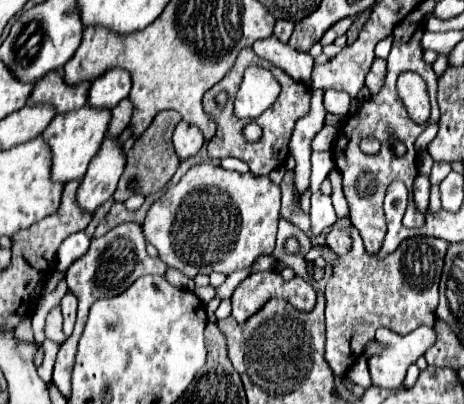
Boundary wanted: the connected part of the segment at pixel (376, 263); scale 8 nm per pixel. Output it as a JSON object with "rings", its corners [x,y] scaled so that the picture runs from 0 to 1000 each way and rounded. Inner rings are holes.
{"rings":[[[728,545],[711,564],[694,574],[700,584],[716,564],[746,564],[759,579],[759,619],[746,634],[728,634],[716,653],[716,683],[703,703],[703,901],[720,921],[720,931],[741,931],[784,876],[789,851],[806,837],[815,812],[841,812],[853,827],[879,827],[897,807],[940,802],[940,757],[944,757],[944,698],[953,678],[953,649],[961,634],[966,599],[927,584],[897,584],[871,594],[845,629],[815,639],[784,619],[780,589],[754,545]]]}

